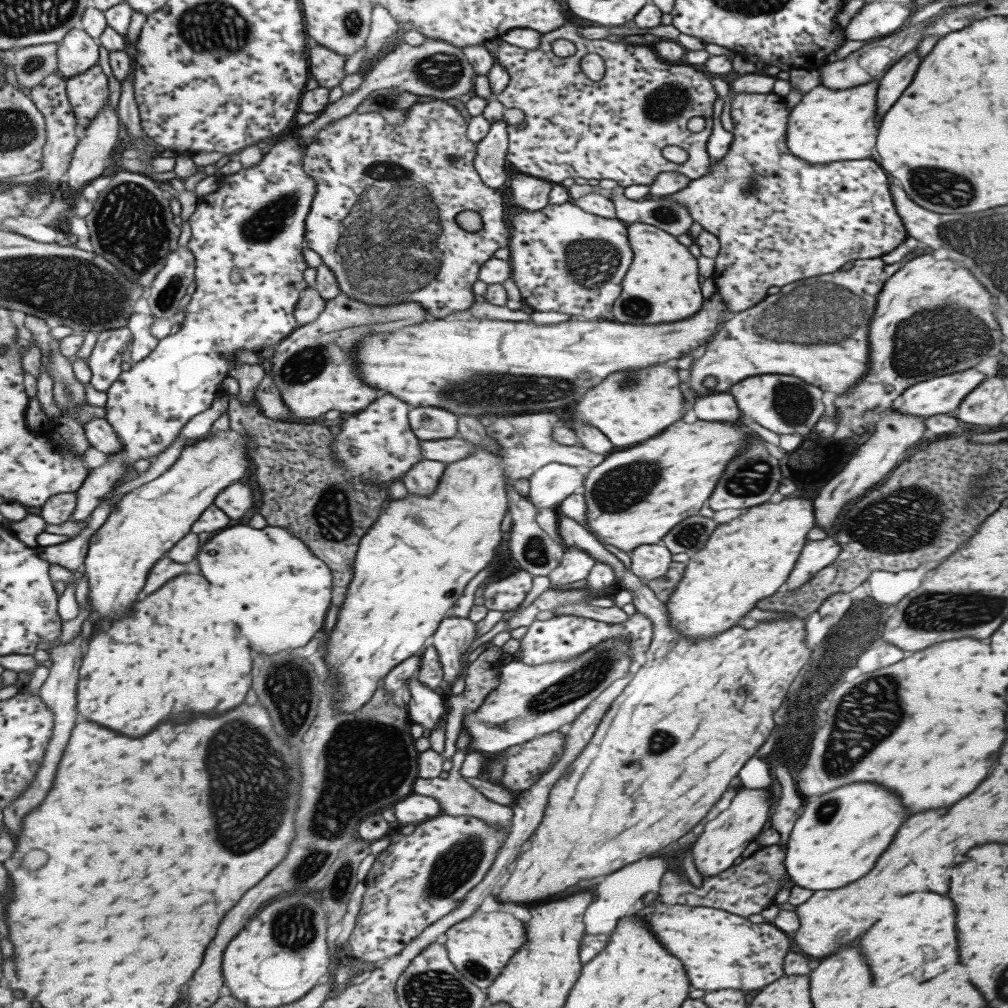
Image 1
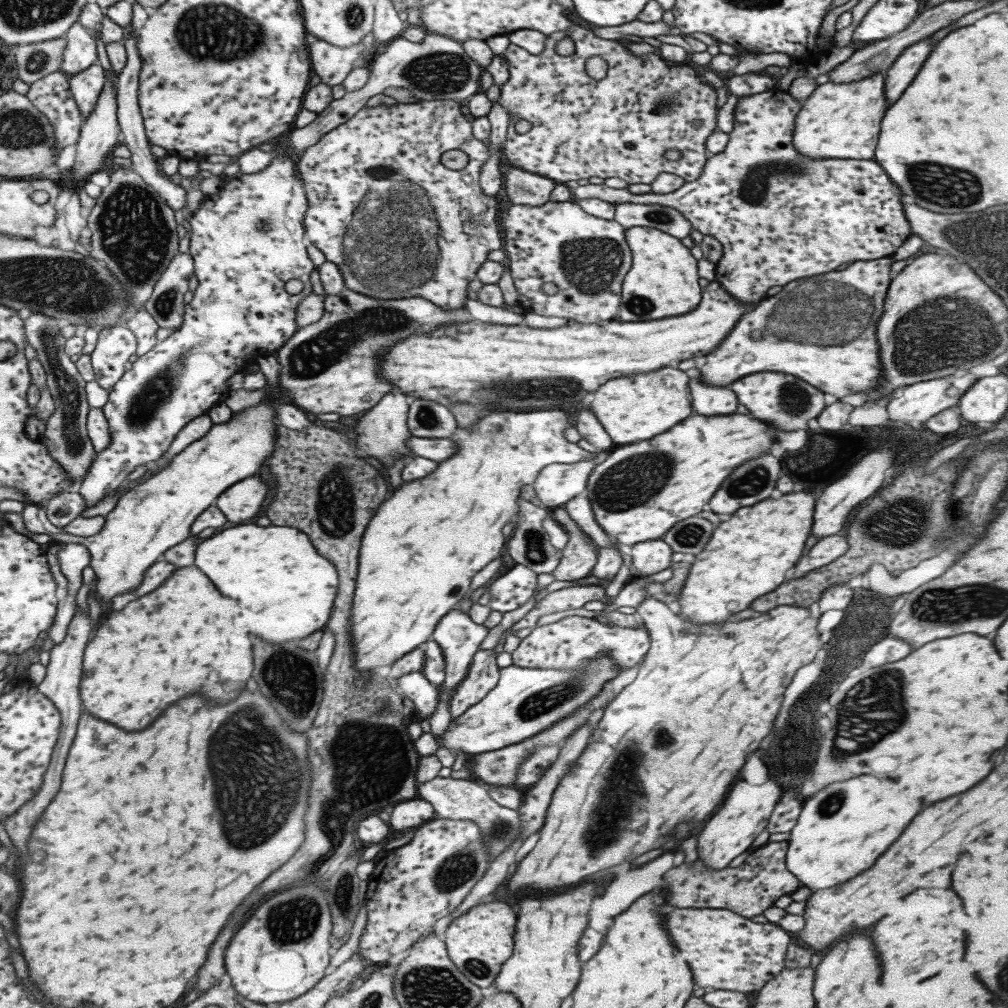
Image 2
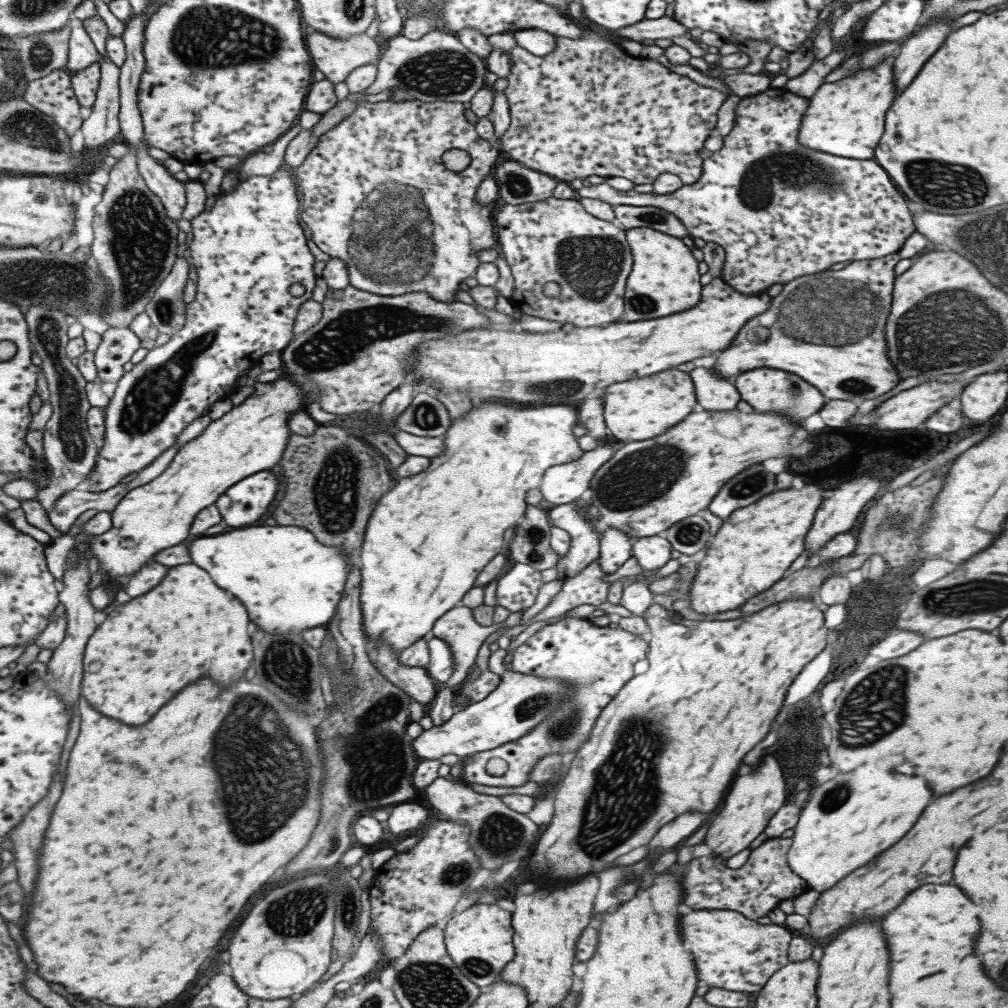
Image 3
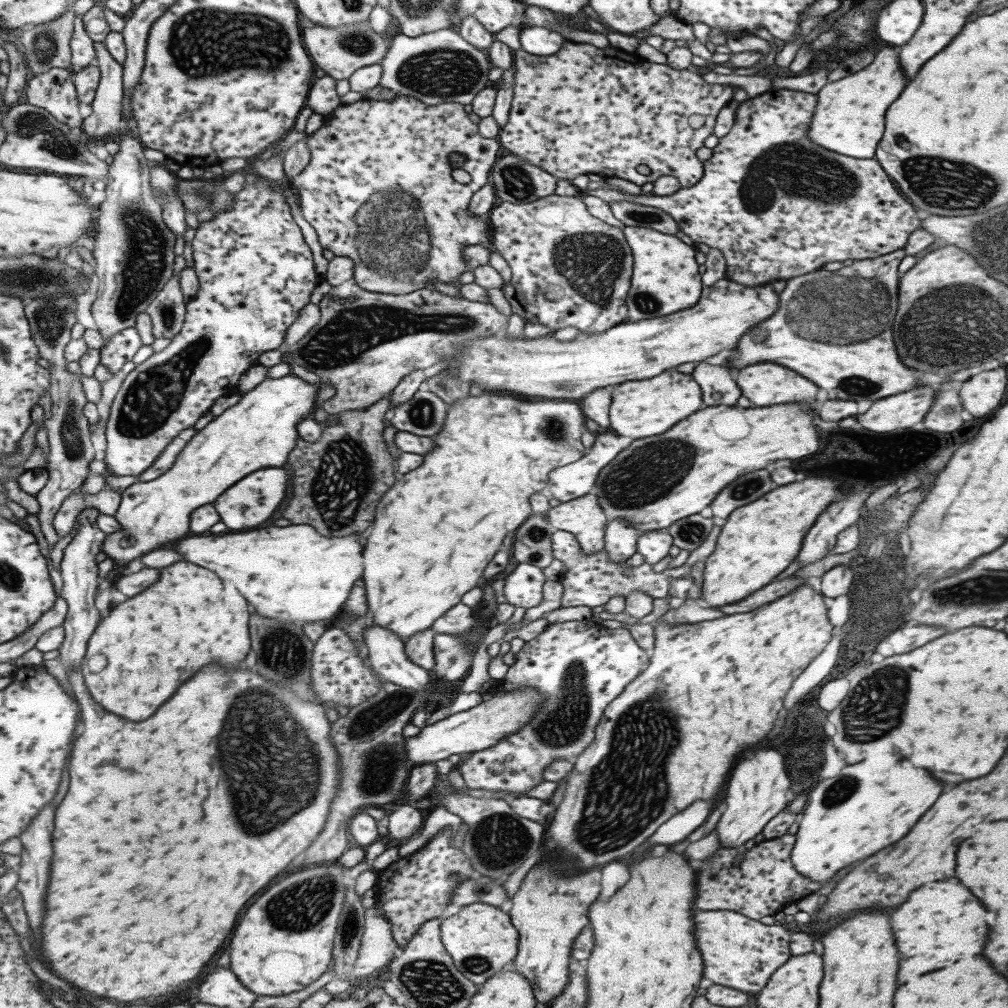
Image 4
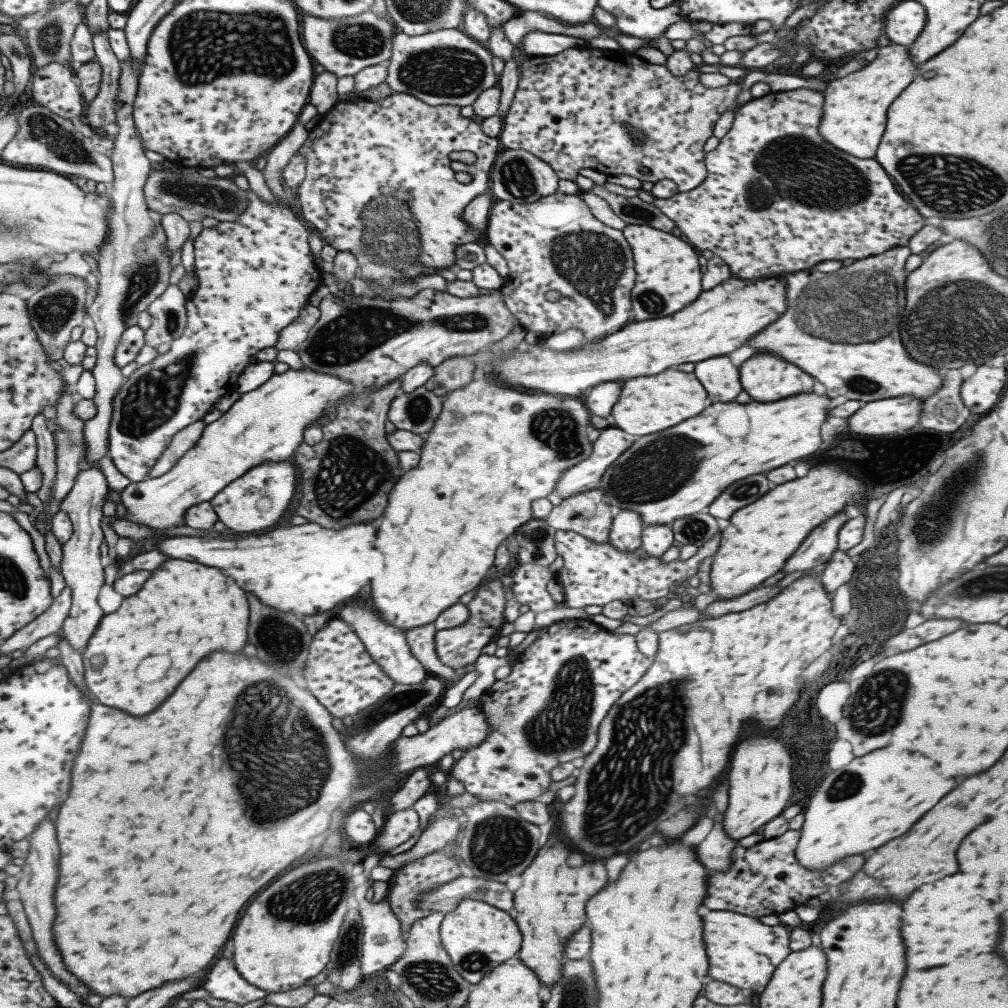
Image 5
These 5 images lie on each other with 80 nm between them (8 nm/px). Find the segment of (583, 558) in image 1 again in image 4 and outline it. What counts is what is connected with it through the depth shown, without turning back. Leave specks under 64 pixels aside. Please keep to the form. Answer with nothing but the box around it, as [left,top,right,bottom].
[545,493,606,554]

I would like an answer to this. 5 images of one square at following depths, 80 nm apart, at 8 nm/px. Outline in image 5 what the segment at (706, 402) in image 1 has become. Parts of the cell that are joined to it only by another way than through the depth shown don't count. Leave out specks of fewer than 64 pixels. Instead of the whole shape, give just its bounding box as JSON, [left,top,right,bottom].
[693,356,742,402]

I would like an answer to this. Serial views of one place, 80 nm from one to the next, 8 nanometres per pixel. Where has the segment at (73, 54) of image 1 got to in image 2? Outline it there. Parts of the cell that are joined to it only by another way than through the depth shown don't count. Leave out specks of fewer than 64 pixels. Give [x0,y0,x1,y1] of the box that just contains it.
[60,22,97,75]

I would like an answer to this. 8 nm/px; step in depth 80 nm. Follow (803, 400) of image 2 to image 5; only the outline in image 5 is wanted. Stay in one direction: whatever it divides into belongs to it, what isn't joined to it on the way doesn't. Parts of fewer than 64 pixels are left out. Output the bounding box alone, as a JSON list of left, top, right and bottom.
[739,352,813,402]

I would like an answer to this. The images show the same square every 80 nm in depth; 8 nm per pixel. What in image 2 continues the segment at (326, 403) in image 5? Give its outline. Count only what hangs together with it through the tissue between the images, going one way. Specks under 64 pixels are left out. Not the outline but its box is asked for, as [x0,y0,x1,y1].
[21,397,276,602]

